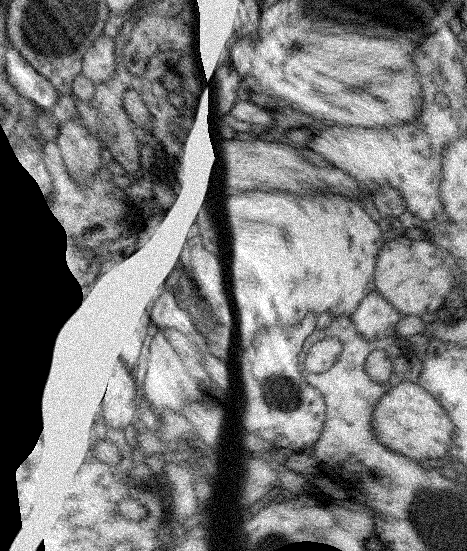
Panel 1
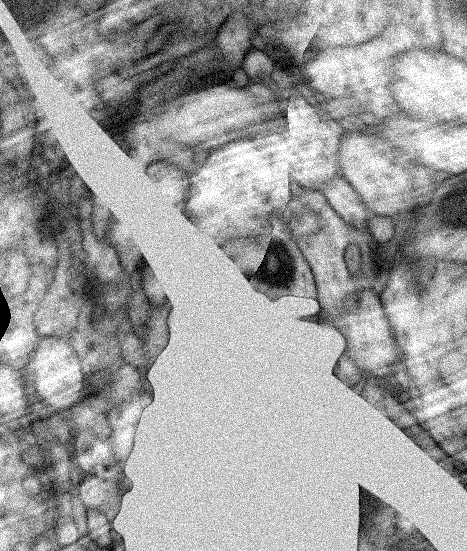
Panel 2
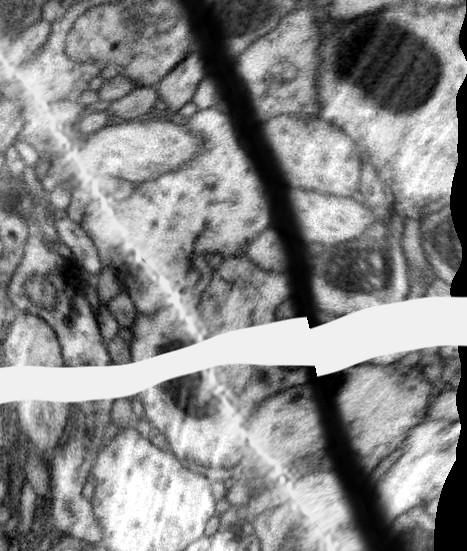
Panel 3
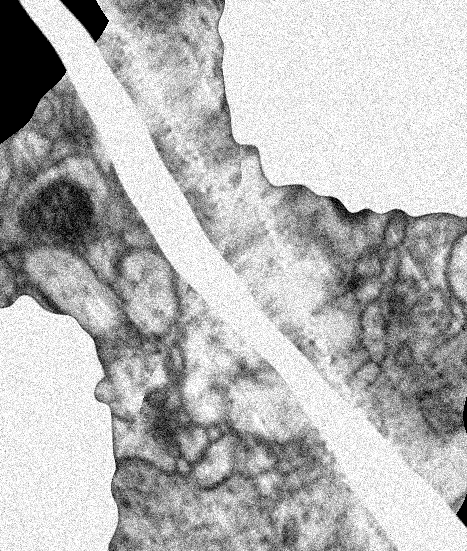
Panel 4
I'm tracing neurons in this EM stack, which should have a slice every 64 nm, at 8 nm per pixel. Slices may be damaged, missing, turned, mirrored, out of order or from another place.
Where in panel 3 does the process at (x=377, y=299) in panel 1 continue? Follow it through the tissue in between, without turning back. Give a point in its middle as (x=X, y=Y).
(x=270, y=248)

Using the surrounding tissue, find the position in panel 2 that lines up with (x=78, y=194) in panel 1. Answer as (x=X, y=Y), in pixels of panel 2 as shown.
(x=7, y=197)

